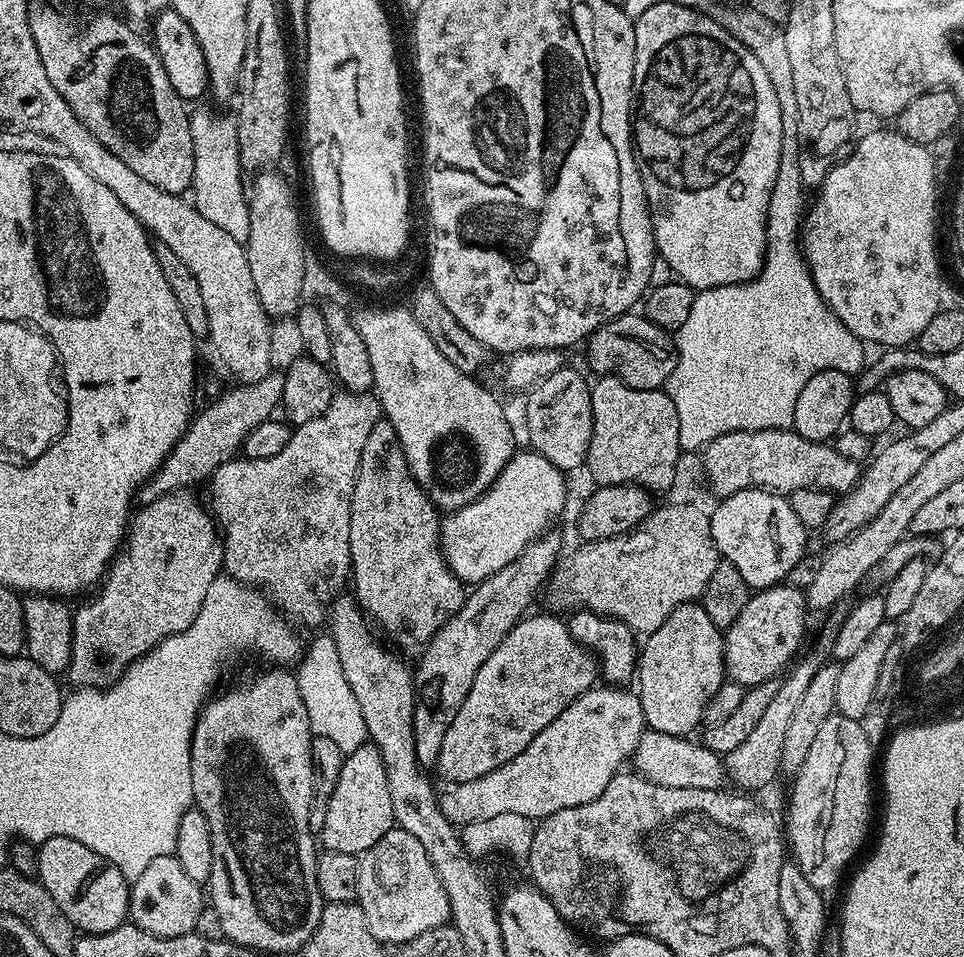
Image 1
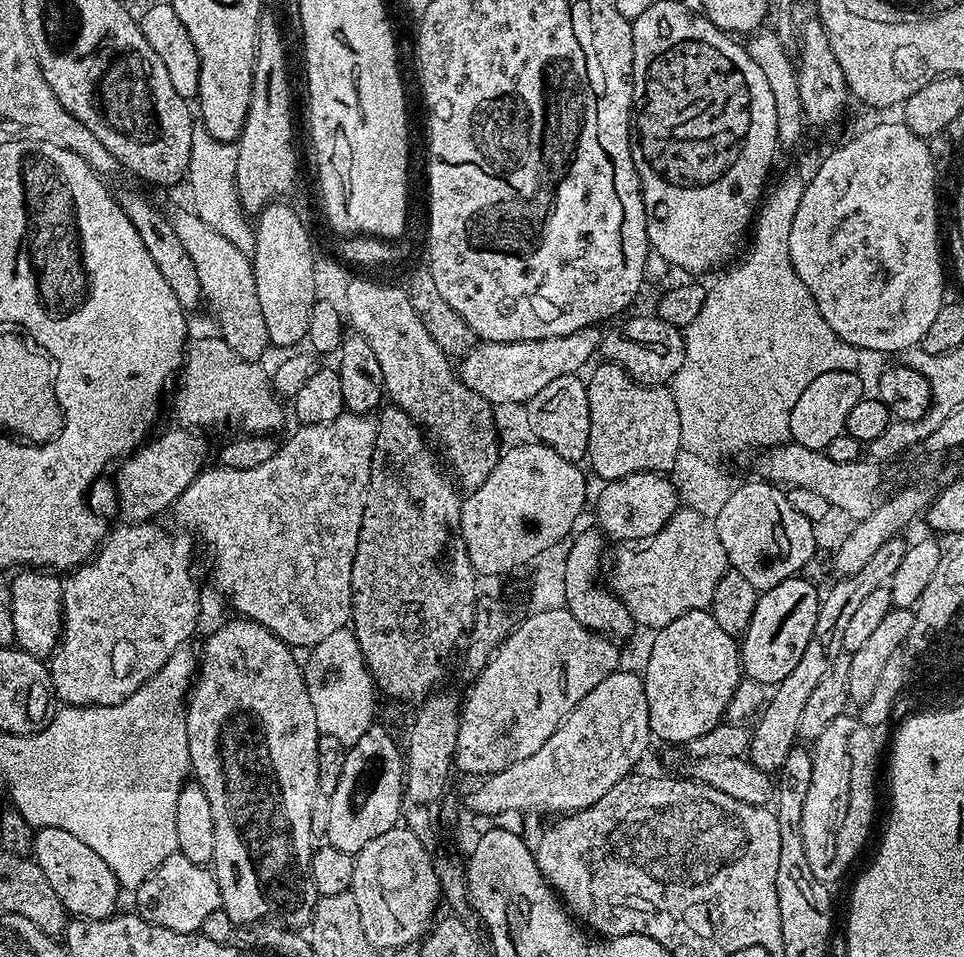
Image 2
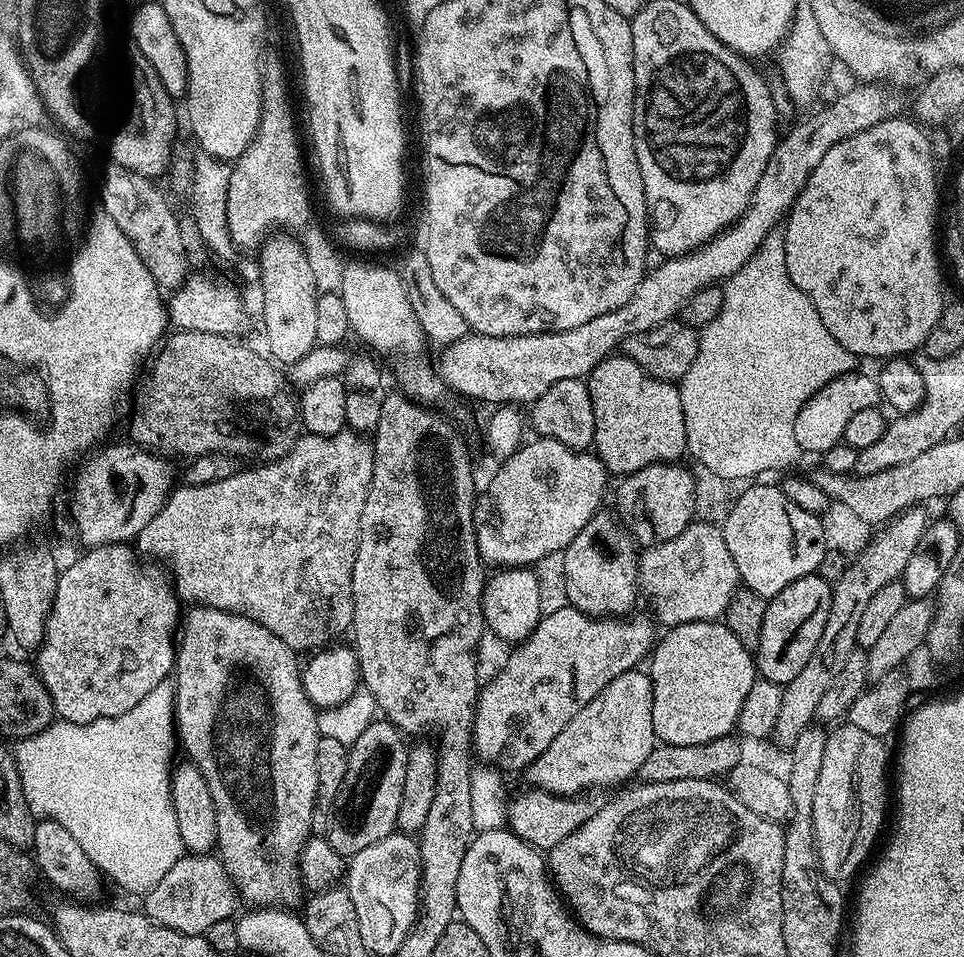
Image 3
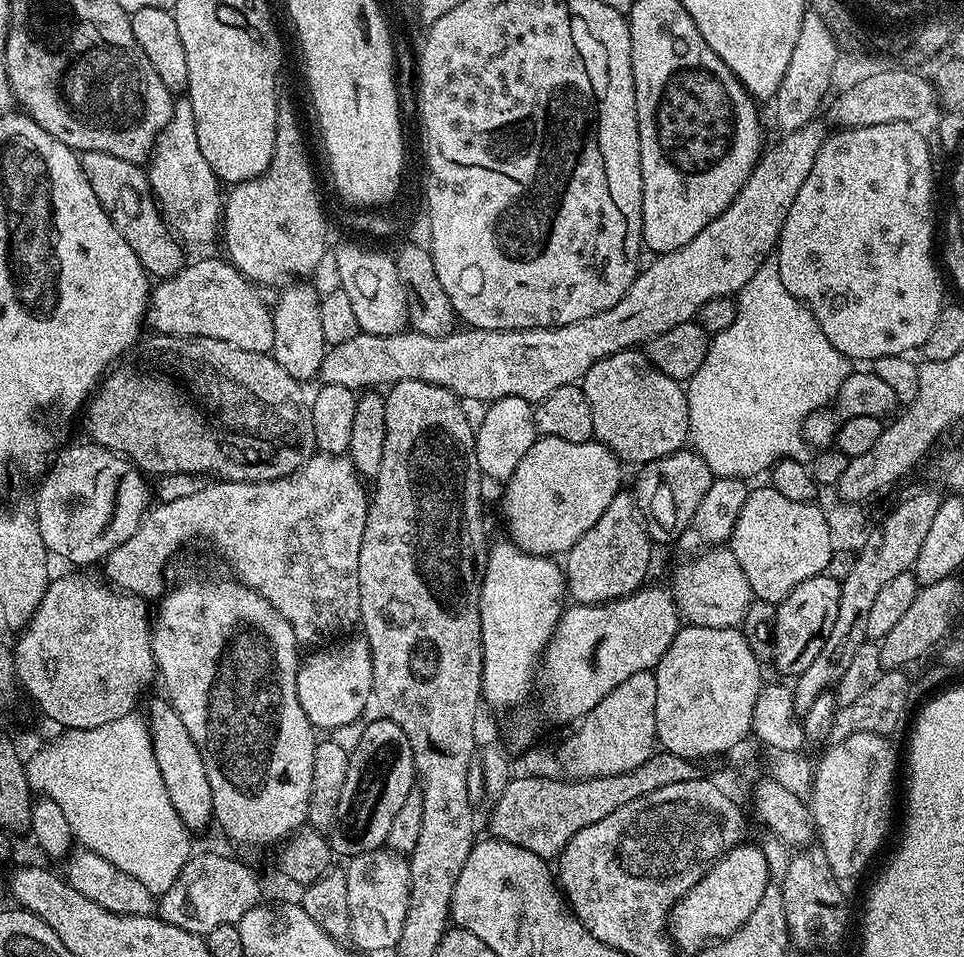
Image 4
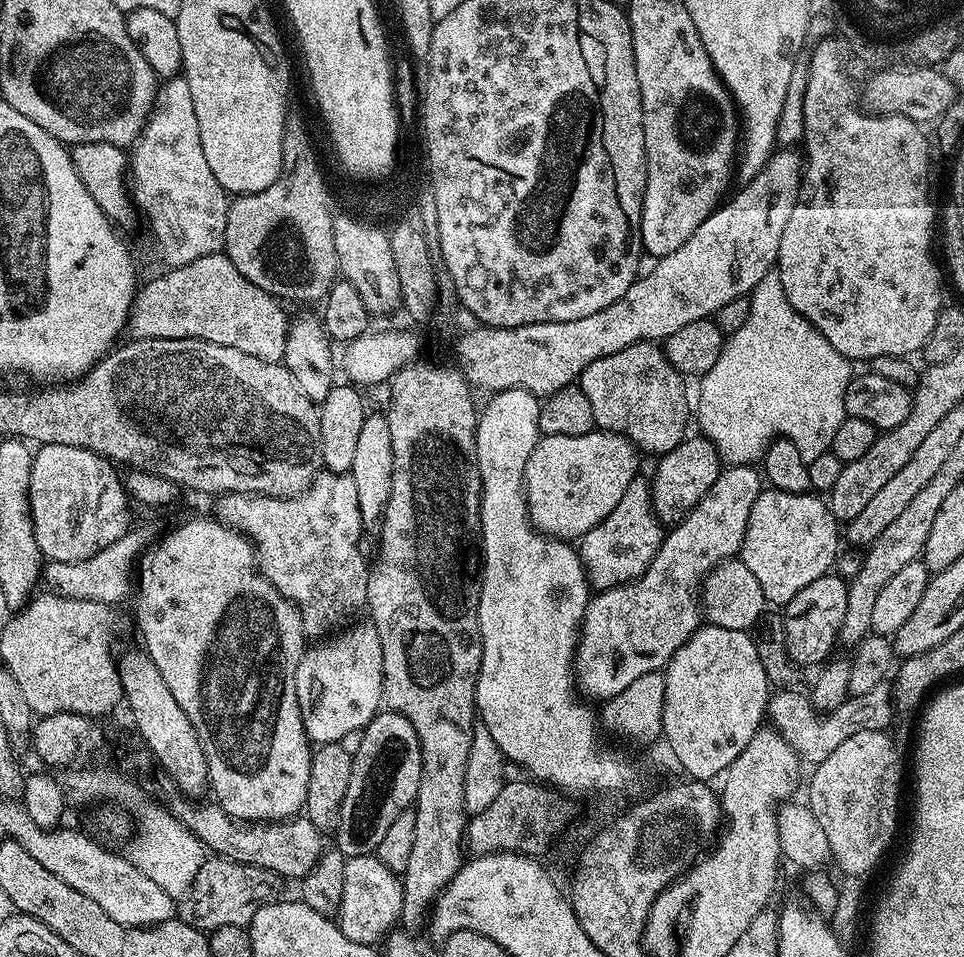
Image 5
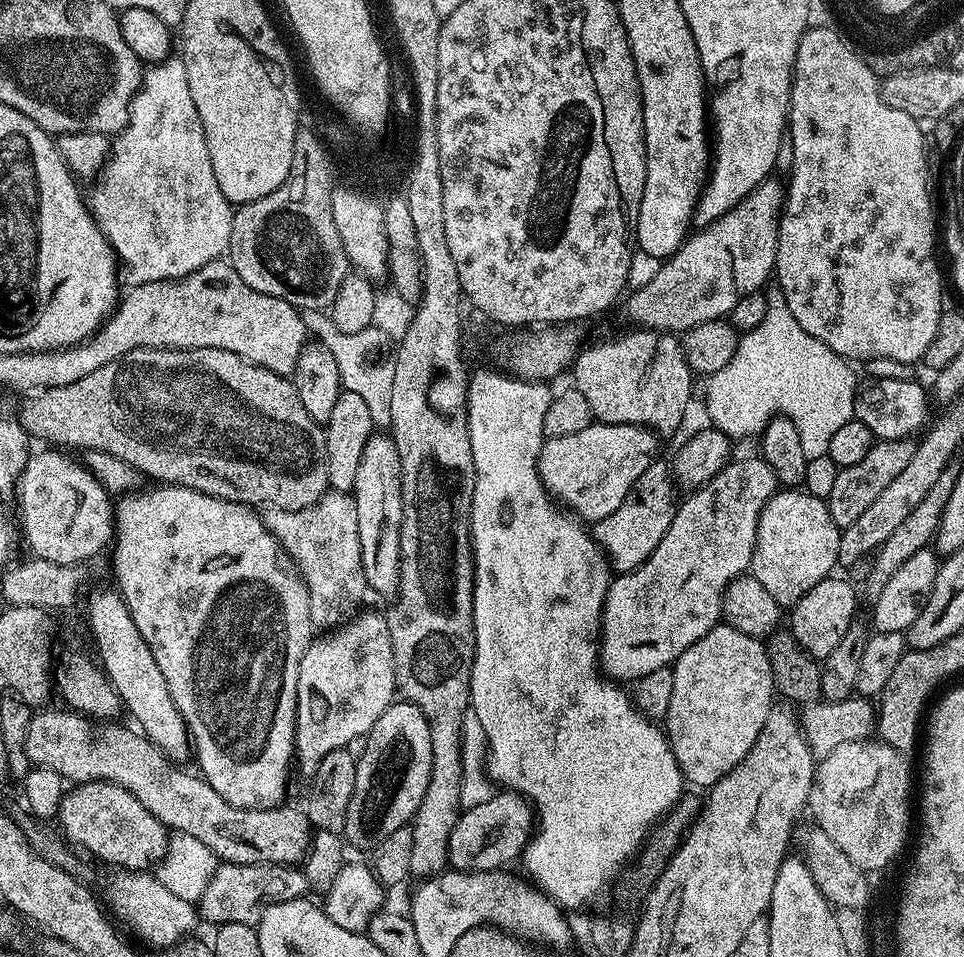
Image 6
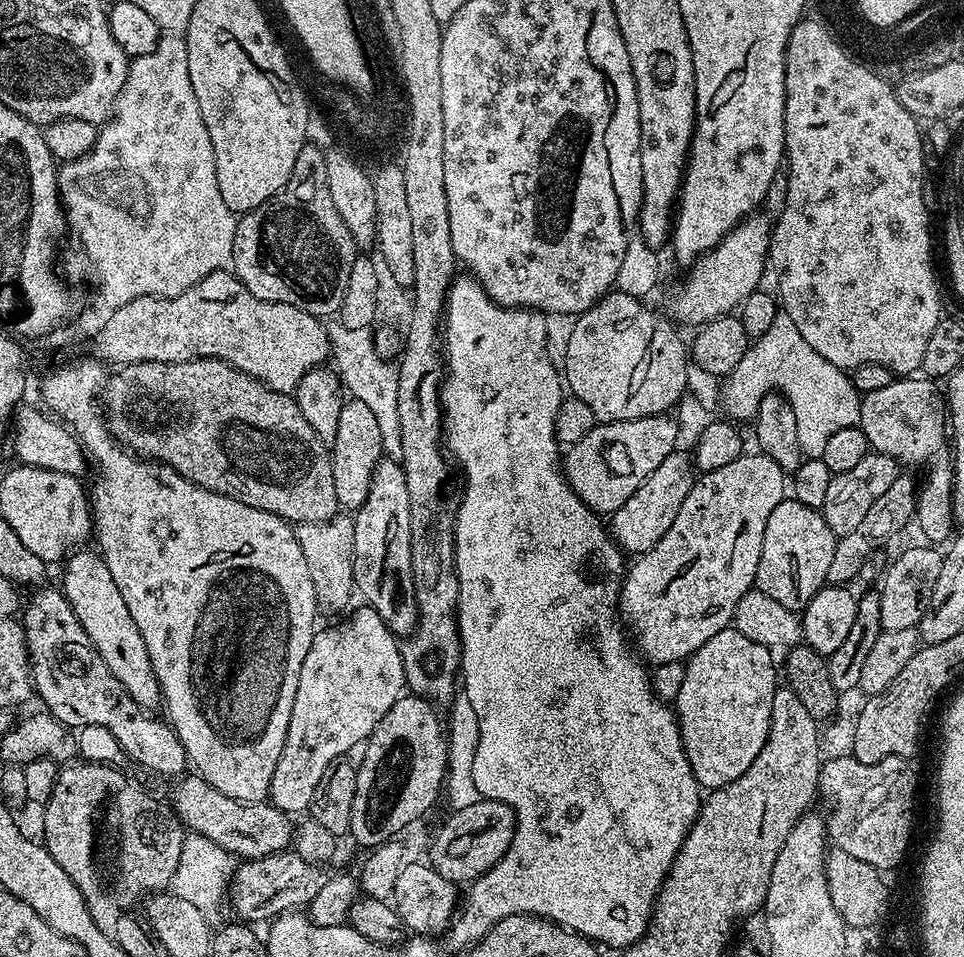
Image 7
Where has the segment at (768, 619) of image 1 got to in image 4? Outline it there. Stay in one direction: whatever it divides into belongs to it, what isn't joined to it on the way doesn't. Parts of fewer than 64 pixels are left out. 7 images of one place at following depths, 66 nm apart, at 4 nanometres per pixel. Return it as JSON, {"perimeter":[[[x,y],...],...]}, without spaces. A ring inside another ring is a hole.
{"perimeter":[[[821,574],[814,578],[806,578],[791,592],[785,600],[776,605],[776,623],[772,626],[774,634],[774,665],[784,676],[795,678],[801,676],[818,658],[822,646],[826,646],[826,638],[834,627],[834,618],[838,618],[838,598],[840,597],[840,581],[833,576]]]}

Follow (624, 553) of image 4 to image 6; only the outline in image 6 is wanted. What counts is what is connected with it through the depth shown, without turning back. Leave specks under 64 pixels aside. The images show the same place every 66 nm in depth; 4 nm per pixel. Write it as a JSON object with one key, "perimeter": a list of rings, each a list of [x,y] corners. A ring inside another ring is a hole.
{"perimeter":[[[657,458],[643,472],[642,478],[634,482],[622,506],[618,506],[614,514],[606,514],[606,518],[597,520],[591,525],[590,531],[593,538],[603,548],[609,565],[617,573],[635,570],[639,564],[646,562],[646,558],[650,558],[654,546],[662,542],[666,530],[670,530],[670,522],[678,507],[675,491],[677,492],[677,489],[674,487],[674,477],[669,461]]]}

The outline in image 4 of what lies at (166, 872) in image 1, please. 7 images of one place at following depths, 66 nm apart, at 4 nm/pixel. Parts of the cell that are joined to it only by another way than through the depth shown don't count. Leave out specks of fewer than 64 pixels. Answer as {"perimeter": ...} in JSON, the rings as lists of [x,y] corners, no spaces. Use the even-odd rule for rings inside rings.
{"perimeter":[[[204,852],[201,856],[189,856],[178,878],[174,878],[174,886],[159,893],[158,915],[170,926],[207,934],[223,923],[235,925],[246,910],[256,907],[261,900],[260,880],[254,869],[247,868],[240,860],[219,856],[216,852]]]}

